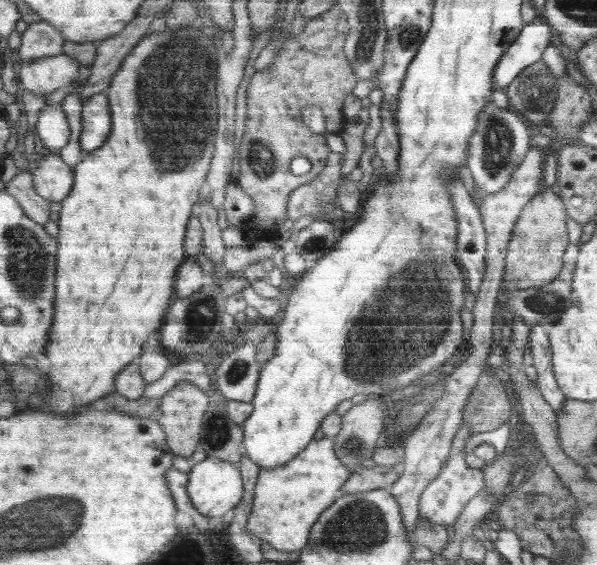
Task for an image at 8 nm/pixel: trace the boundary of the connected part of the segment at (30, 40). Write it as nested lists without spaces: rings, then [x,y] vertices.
[[[43,20],[31,24],[22,35],[23,44],[19,49],[22,64],[46,56],[59,56],[64,52],[66,36],[50,22]]]

